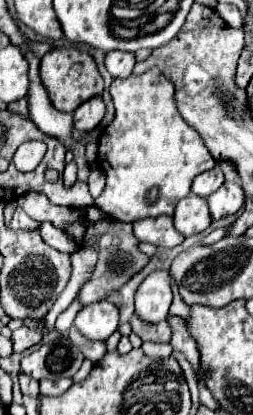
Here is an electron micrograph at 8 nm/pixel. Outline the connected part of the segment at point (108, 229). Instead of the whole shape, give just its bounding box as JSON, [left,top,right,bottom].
[17,194,151,306]

